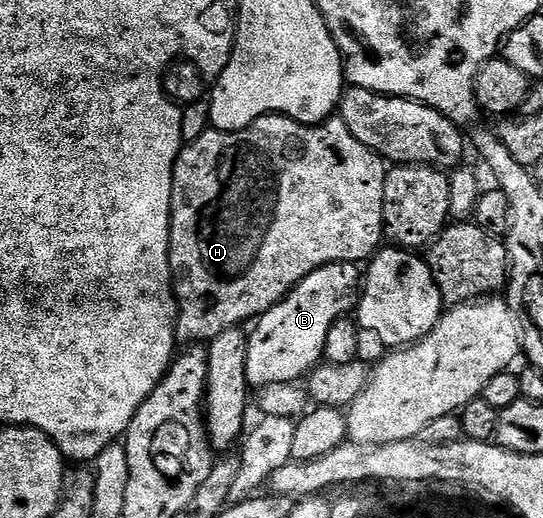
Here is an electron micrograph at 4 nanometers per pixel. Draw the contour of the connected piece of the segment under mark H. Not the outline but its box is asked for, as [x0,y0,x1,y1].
[172,115,389,345]

